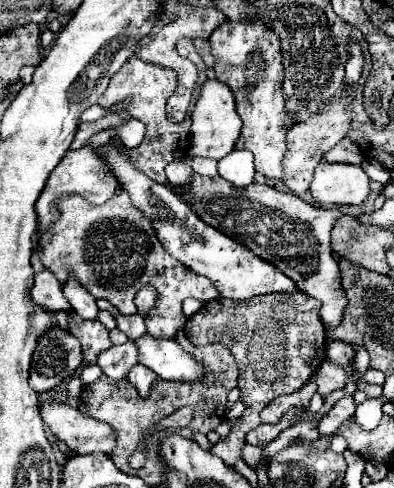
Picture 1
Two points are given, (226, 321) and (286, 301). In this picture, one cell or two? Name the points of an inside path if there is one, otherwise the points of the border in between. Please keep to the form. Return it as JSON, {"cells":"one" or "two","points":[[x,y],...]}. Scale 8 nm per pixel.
{"cells":"one","points":[[252,309]]}

